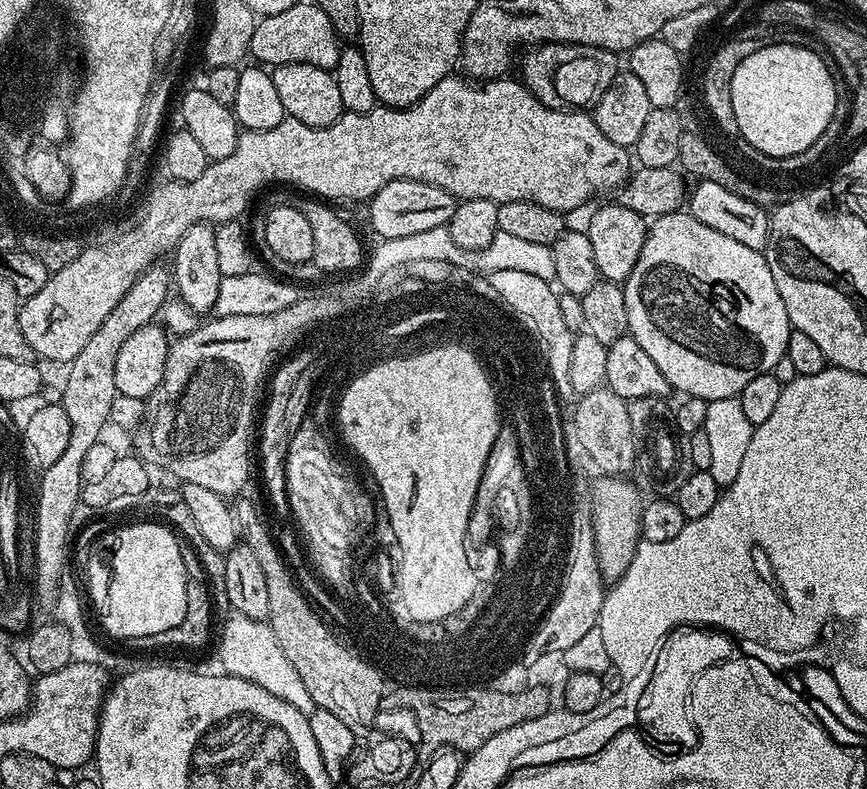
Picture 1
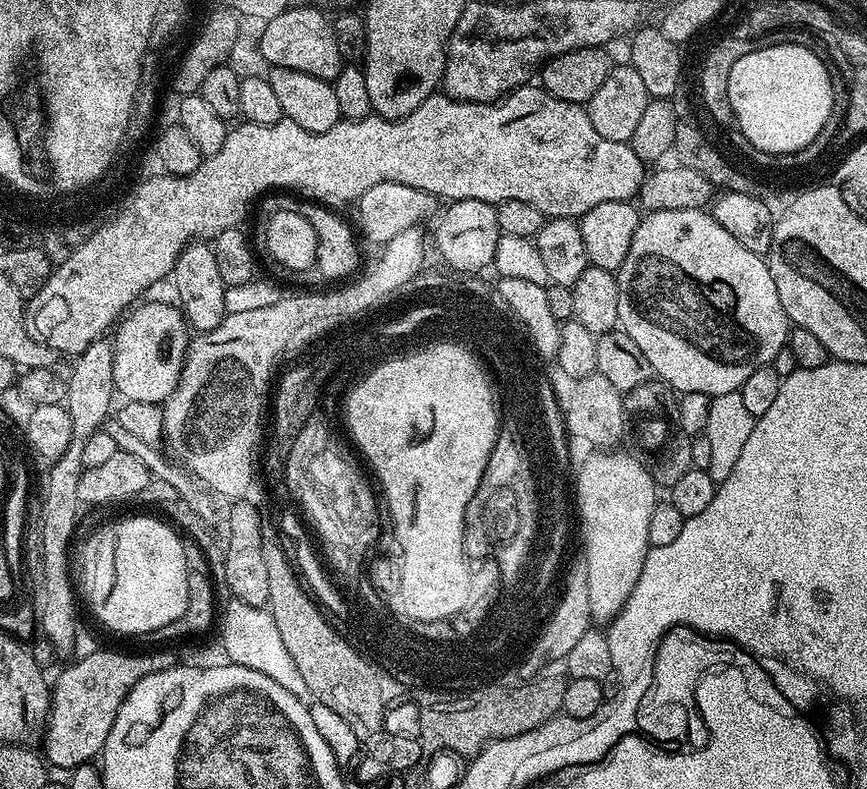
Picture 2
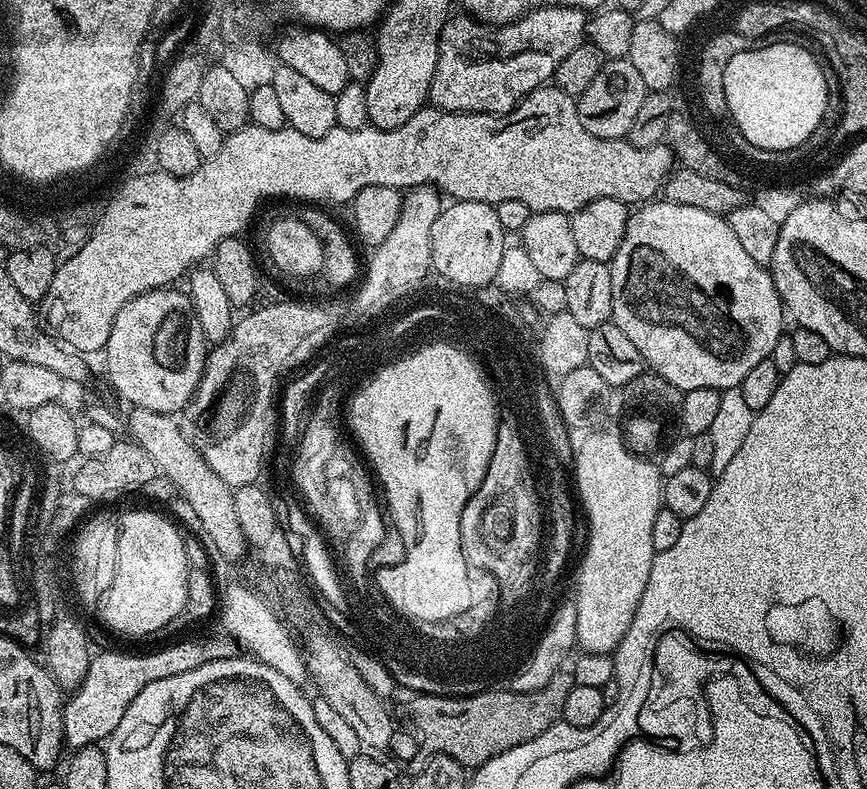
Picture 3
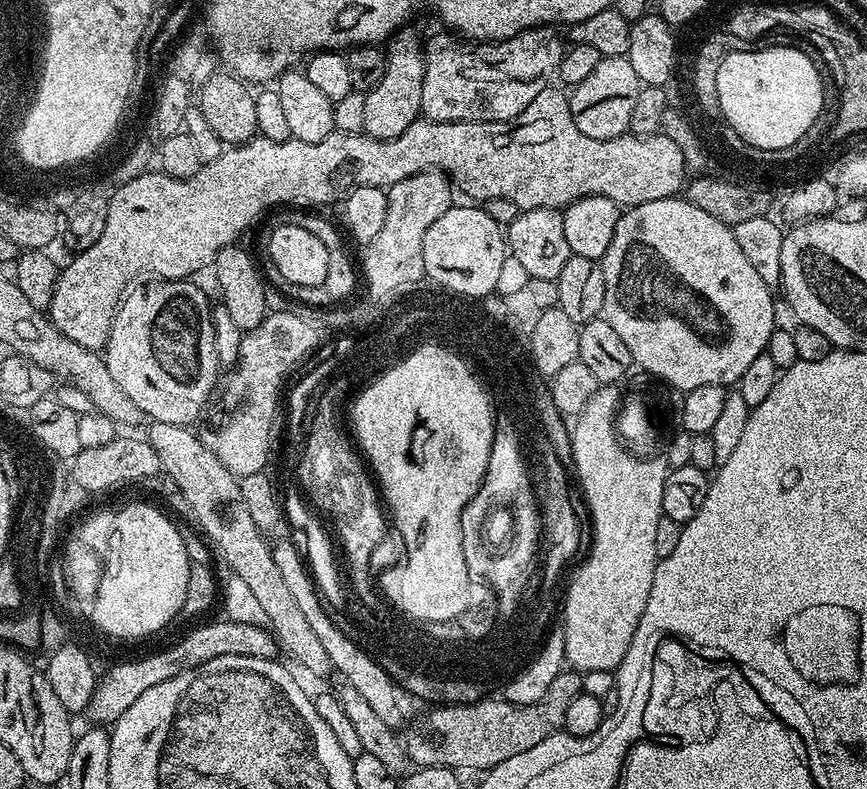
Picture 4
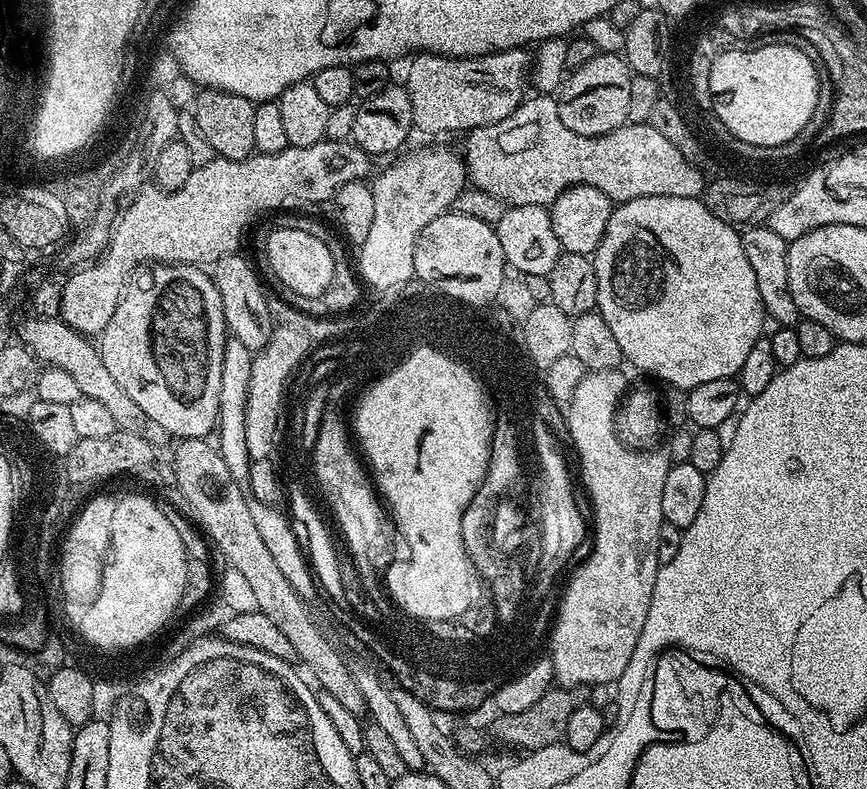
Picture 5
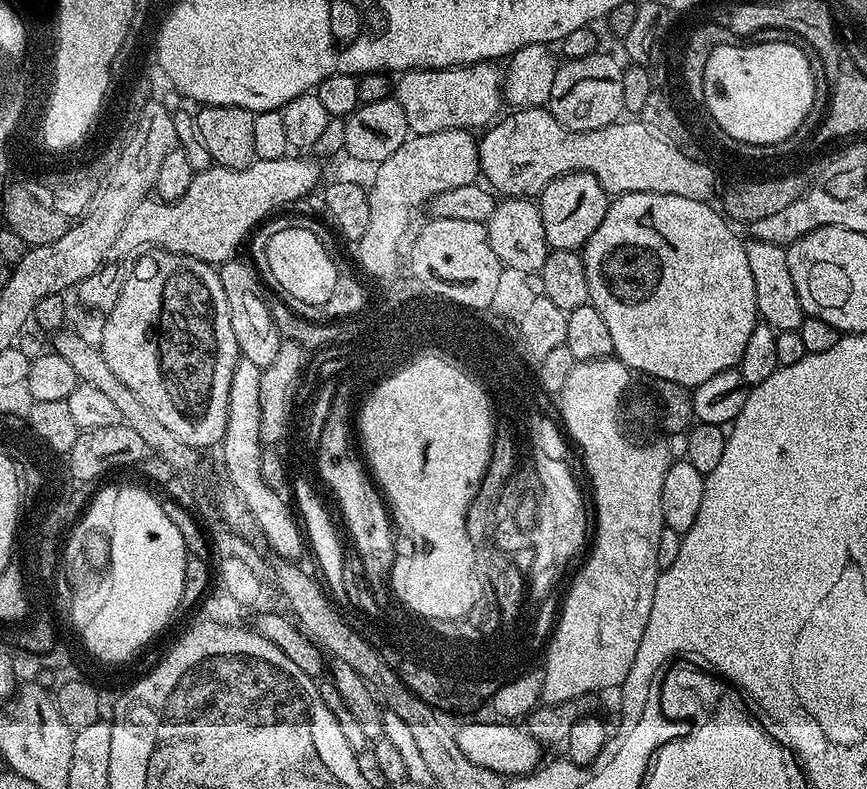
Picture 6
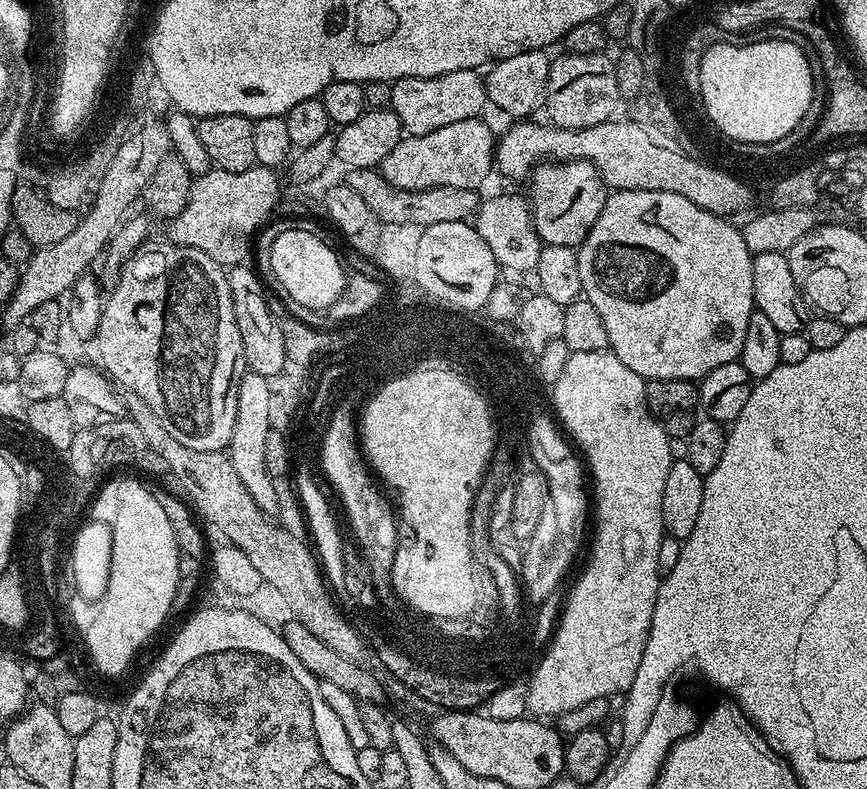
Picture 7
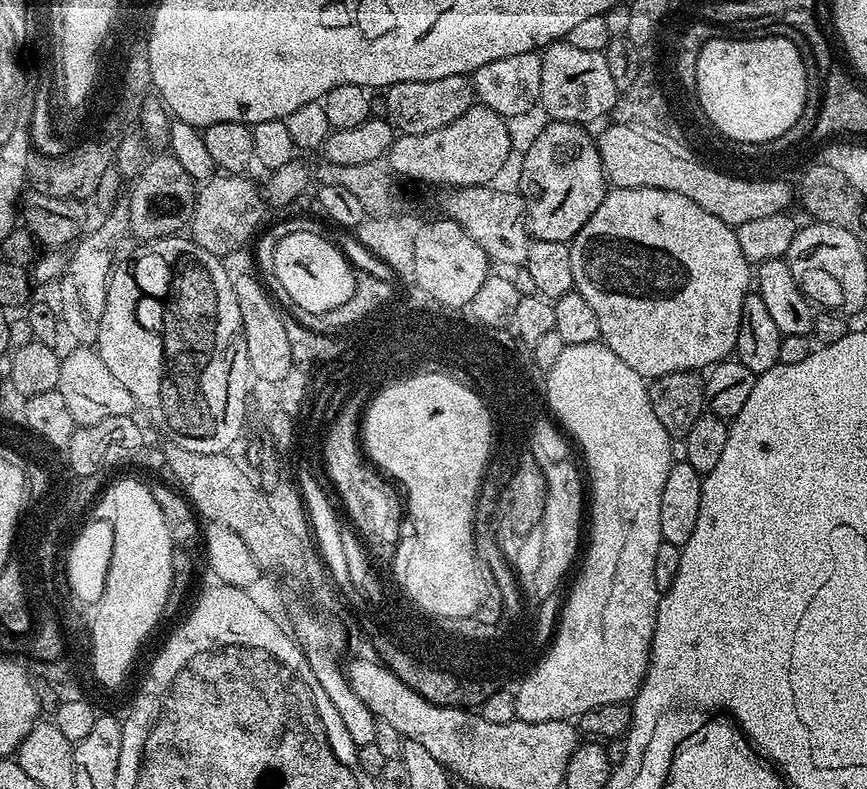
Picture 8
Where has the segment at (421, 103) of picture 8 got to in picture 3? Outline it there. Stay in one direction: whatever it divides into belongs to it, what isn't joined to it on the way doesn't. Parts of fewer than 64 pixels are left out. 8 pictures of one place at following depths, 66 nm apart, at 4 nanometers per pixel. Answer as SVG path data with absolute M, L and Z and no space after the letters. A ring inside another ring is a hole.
M566 6L535 8L509 24L491 25L467 14L449 15L442 26L440 53L430 82L428 100L431 107L447 112L485 112L491 116L502 116L512 111L525 96L535 88L545 87L555 77L558 66L566 54L578 50L585 43L589 17L585 9Z

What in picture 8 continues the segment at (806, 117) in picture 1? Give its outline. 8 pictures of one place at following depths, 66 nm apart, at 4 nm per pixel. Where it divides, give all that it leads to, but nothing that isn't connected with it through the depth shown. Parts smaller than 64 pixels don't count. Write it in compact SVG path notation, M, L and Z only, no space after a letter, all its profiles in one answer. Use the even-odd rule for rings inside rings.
M766 37L761 40L745 38L715 38L711 46L699 56L700 93L704 96L704 109L712 115L711 127L719 135L738 143L770 143L790 130L802 114L806 104L807 67L794 42L786 38Z

